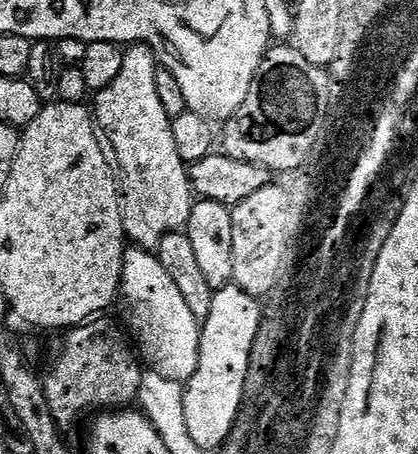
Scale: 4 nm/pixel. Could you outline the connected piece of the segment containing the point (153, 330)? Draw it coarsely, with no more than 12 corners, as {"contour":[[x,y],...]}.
{"contour":[[125,248],[119,296],[143,364],[187,383],[202,325],[155,252]]}

